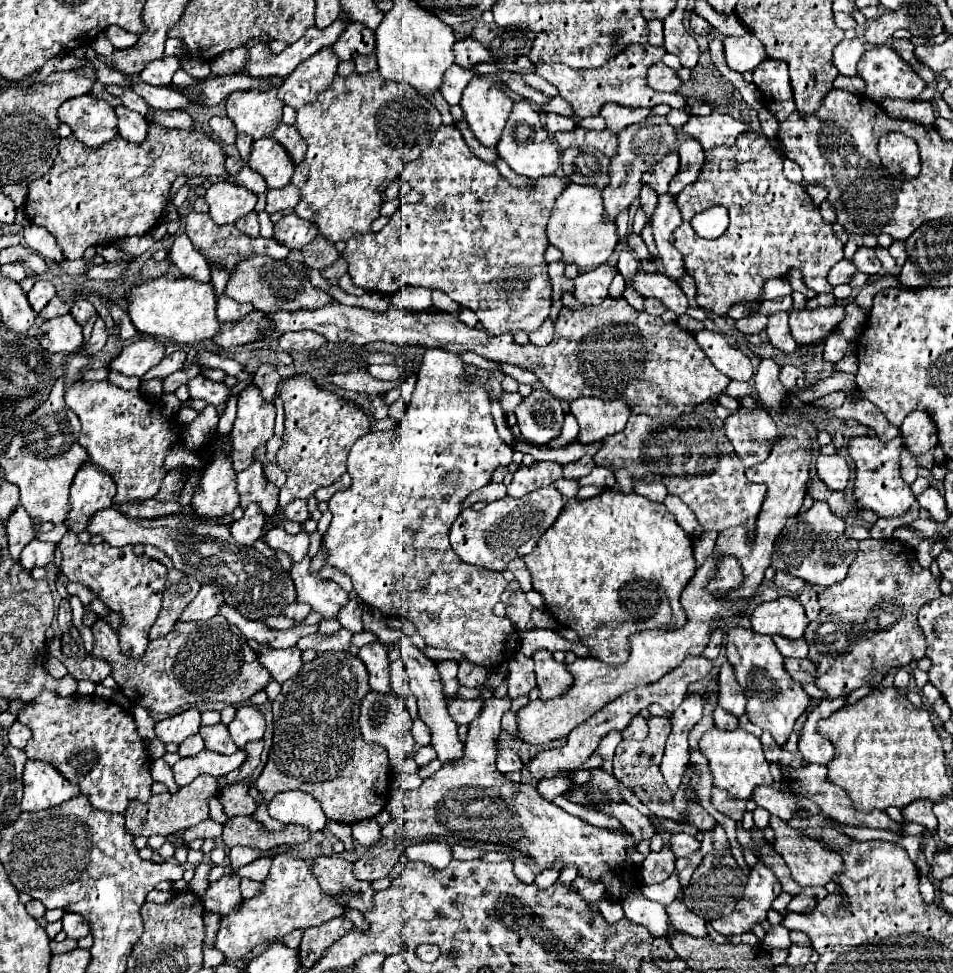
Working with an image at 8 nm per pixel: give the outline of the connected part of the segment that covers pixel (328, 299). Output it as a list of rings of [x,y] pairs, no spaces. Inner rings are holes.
[[[253,255],[251,259],[245,259],[237,265],[235,273],[231,273],[229,277],[229,285],[227,285],[227,295],[233,297],[239,303],[253,303],[255,309],[263,311],[263,313],[277,313],[277,311],[297,311],[297,309],[321,309],[325,305],[331,305],[335,299],[315,287],[309,281],[309,269],[299,263],[299,261],[291,261],[291,259],[269,259],[269,257],[259,257]],[[267,284],[271,286],[279,285],[279,291],[263,291]]]

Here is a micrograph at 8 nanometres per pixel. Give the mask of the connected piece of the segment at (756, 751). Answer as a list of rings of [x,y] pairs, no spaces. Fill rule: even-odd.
[[[713,727],[701,737],[699,745],[703,749],[703,755],[709,761],[713,785],[719,789],[725,789],[735,799],[749,799],[759,785],[771,785],[773,783],[773,777],[769,773],[769,763],[763,755],[763,749],[761,749],[761,739],[755,737],[753,733],[747,733],[743,729],[719,731]]]

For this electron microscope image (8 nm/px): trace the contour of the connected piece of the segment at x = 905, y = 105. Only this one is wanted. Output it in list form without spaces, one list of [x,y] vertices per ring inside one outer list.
[[[885,99],[881,103],[881,107],[887,111],[889,117],[895,117],[895,119],[911,119],[911,121],[919,121],[923,125],[931,125],[935,121],[929,101]]]

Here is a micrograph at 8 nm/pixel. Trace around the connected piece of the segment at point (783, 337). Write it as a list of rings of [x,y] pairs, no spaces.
[[[779,311],[779,313],[769,315],[767,335],[769,335],[769,341],[777,349],[781,349],[785,353],[791,353],[797,347],[797,343],[791,337],[791,331],[789,331],[789,325],[787,325],[787,315],[789,315],[787,311]]]

